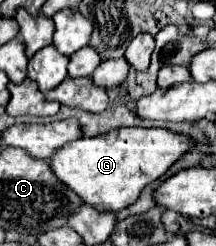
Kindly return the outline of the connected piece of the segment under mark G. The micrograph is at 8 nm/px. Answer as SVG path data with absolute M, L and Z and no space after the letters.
M122 127L98 137L76 139L52 155L56 177L98 211L120 211L138 201L142 189L160 179L180 157L196 147L190 135L162 127Z

